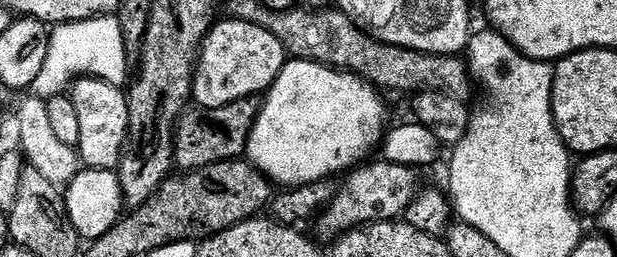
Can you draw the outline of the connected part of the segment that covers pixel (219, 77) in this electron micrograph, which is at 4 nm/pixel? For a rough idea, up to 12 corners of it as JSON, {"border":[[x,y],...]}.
{"border":[[223,18],[199,50],[194,103],[266,93],[288,59],[264,25]]}

